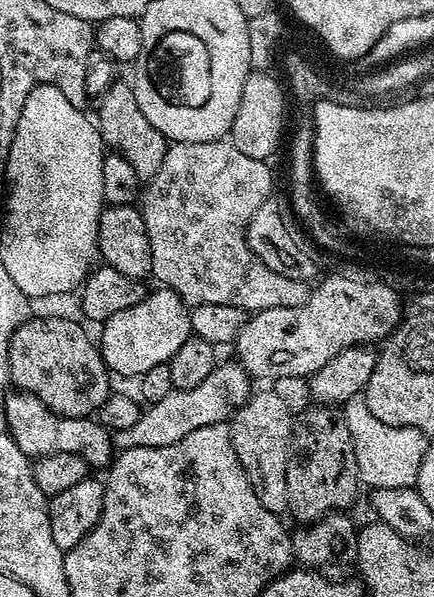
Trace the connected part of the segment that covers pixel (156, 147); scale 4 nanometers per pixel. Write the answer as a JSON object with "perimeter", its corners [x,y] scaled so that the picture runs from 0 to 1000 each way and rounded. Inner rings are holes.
{"perimeter":[[[265,134],[244,149],[244,156],[233,159],[228,171],[235,173],[226,178],[221,209],[237,240],[256,253],[281,258],[304,275],[304,281],[313,281],[313,295],[329,302],[359,295],[359,288],[369,288],[369,275],[378,275],[387,233],[369,221],[359,221],[359,214],[341,208],[332,188],[323,188],[323,174],[313,174],[306,142],[297,136]]]}

